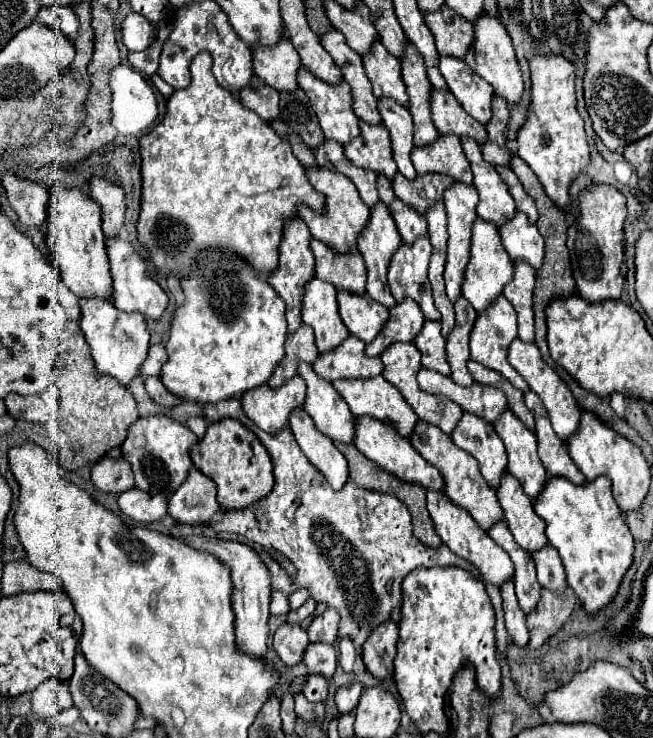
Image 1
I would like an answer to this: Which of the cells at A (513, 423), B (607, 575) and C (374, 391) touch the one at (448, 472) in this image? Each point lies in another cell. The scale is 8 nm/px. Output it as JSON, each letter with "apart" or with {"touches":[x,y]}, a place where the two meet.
{"A":"apart","B":"apart","C":{"touches":[412,428]}}

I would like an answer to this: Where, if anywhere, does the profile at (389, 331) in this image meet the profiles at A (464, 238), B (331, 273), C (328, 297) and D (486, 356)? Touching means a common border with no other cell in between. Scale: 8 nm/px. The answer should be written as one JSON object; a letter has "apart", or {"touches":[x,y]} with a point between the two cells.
{"A":"apart","B":"apart","C":"apart","D":"apart"}

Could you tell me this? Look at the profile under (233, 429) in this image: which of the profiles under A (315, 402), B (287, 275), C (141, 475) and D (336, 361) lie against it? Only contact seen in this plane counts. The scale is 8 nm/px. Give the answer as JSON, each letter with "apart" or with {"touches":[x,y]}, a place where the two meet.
{"A":"apart","B":"apart","C":{"touches":[189,454]},"D":"apart"}

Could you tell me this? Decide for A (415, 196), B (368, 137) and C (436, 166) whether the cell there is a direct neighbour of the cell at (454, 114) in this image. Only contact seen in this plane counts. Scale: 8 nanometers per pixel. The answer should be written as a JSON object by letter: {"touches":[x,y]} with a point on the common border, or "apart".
{"A":"apart","B":"apart","C":{"touches":[451,133]}}

